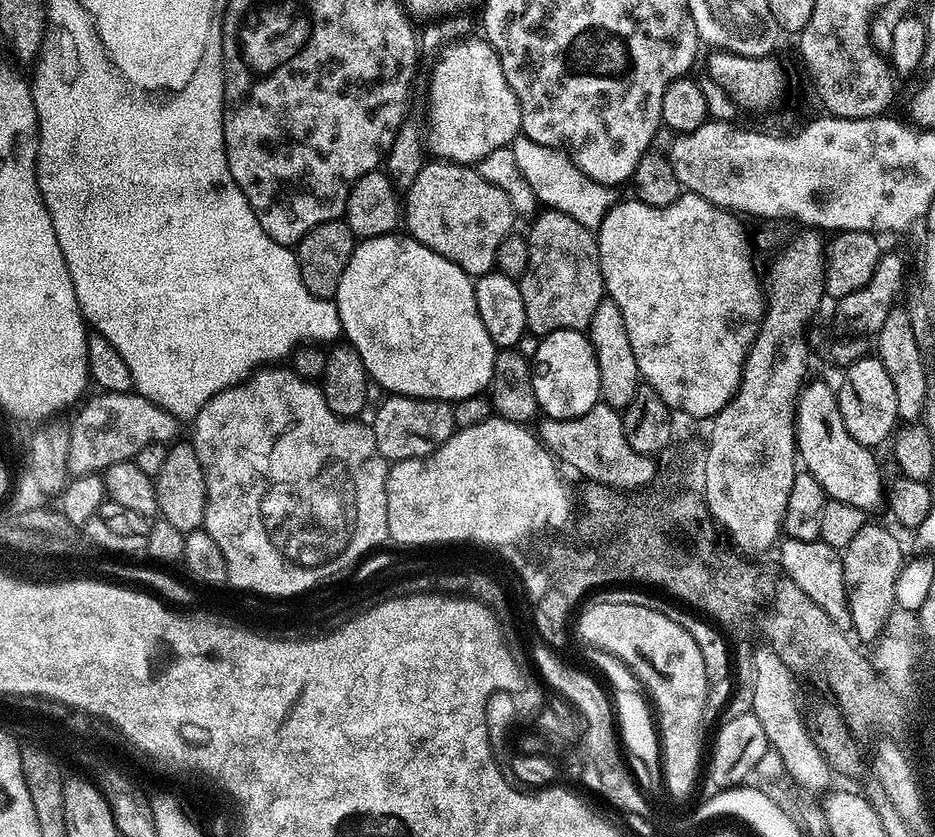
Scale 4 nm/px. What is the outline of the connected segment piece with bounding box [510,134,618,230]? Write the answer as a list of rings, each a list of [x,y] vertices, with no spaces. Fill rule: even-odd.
[[[523,134],[517,136],[510,147],[518,162],[518,170],[522,170],[522,178],[530,182],[530,190],[534,190],[537,201],[545,209],[570,214],[574,222],[582,222],[582,226],[593,230],[599,229],[602,218],[618,200],[609,185],[594,182],[594,178],[582,174],[582,170],[578,170],[575,162],[561,148],[542,146]]]

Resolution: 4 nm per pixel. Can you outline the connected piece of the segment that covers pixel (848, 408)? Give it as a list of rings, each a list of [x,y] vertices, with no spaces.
[[[869,354],[849,364],[843,373],[844,381],[838,384],[838,399],[842,422],[846,422],[846,430],[850,430],[850,438],[862,446],[875,449],[884,439],[897,431],[900,415],[898,402],[894,398],[894,382],[890,382],[890,374],[886,374],[886,366],[875,354]]]

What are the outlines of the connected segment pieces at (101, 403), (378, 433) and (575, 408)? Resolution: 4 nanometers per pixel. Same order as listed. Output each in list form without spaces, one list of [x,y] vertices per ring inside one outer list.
[[[100,392],[92,400],[87,399],[77,414],[70,424],[69,440],[69,468],[75,477],[103,473],[114,462],[135,458],[138,450],[147,444],[171,445],[177,439],[176,431],[182,428],[181,421],[174,414],[132,392]]]
[[[388,394],[380,404],[375,405],[374,412],[376,417],[370,420],[370,427],[378,442],[378,450],[389,462],[429,456],[457,431],[452,404],[446,400]]]
[[[554,330],[540,340],[536,355],[531,357],[532,381],[539,411],[550,420],[569,420],[586,414],[601,403],[598,362],[584,332]]]

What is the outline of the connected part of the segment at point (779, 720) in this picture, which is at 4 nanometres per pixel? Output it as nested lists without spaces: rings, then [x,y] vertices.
[[[767,646],[753,647],[754,682],[750,686],[752,692],[751,713],[762,724],[769,742],[769,747],[776,749],[782,757],[785,775],[800,789],[810,794],[827,793],[832,787],[834,770],[825,755],[819,750],[816,739],[809,734],[796,698],[797,676],[789,670],[786,662],[778,658],[778,654]]]

